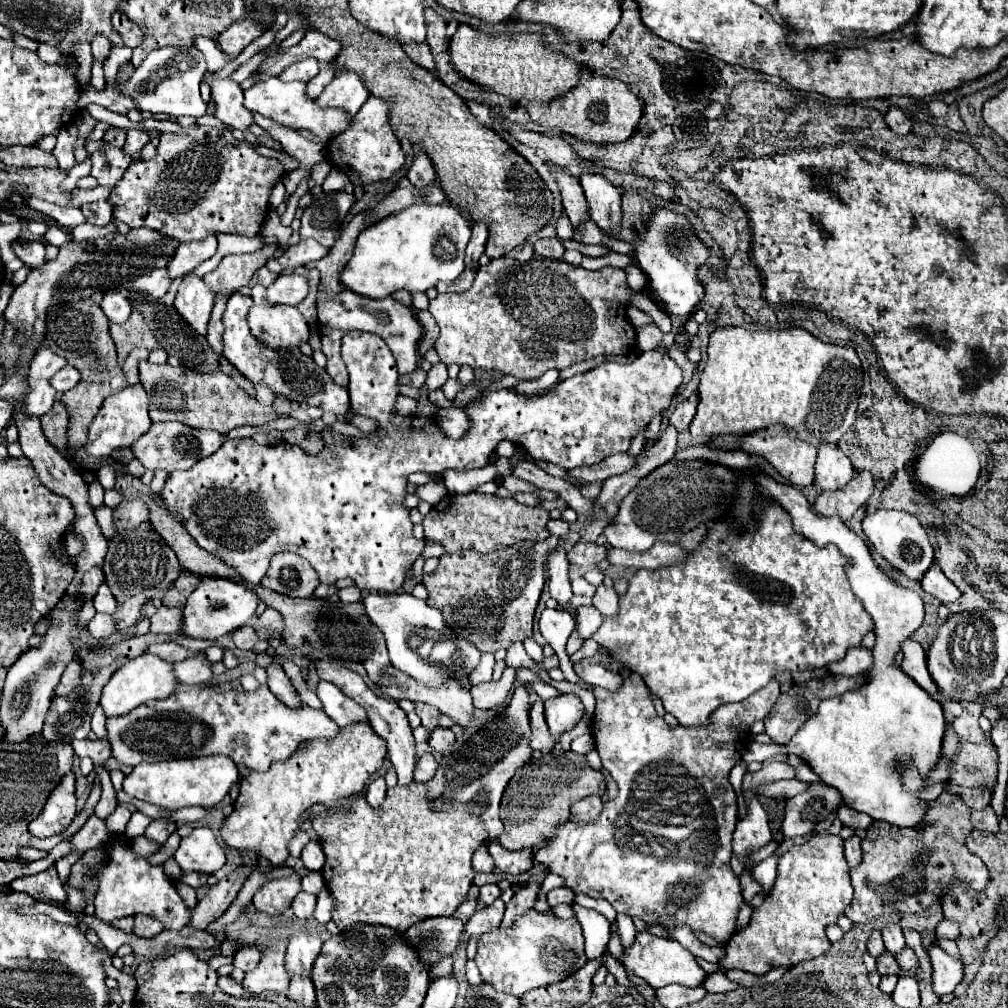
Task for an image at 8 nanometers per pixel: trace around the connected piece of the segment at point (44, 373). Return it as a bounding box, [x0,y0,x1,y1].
[24,348,66,418]

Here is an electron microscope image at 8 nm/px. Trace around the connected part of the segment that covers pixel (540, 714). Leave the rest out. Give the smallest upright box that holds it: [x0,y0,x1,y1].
[530,700,556,752]

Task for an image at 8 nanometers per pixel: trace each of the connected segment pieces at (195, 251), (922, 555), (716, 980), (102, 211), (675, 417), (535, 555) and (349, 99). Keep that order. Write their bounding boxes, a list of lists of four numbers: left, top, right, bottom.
[[166,234,218,280],[864,510,934,580],[704,972,738,992],[82,200,112,226],[670,400,696,432],[424,536,558,652],[316,72,368,116]]

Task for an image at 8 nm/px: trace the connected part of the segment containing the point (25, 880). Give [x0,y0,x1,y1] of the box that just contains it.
[12,865,66,906]

